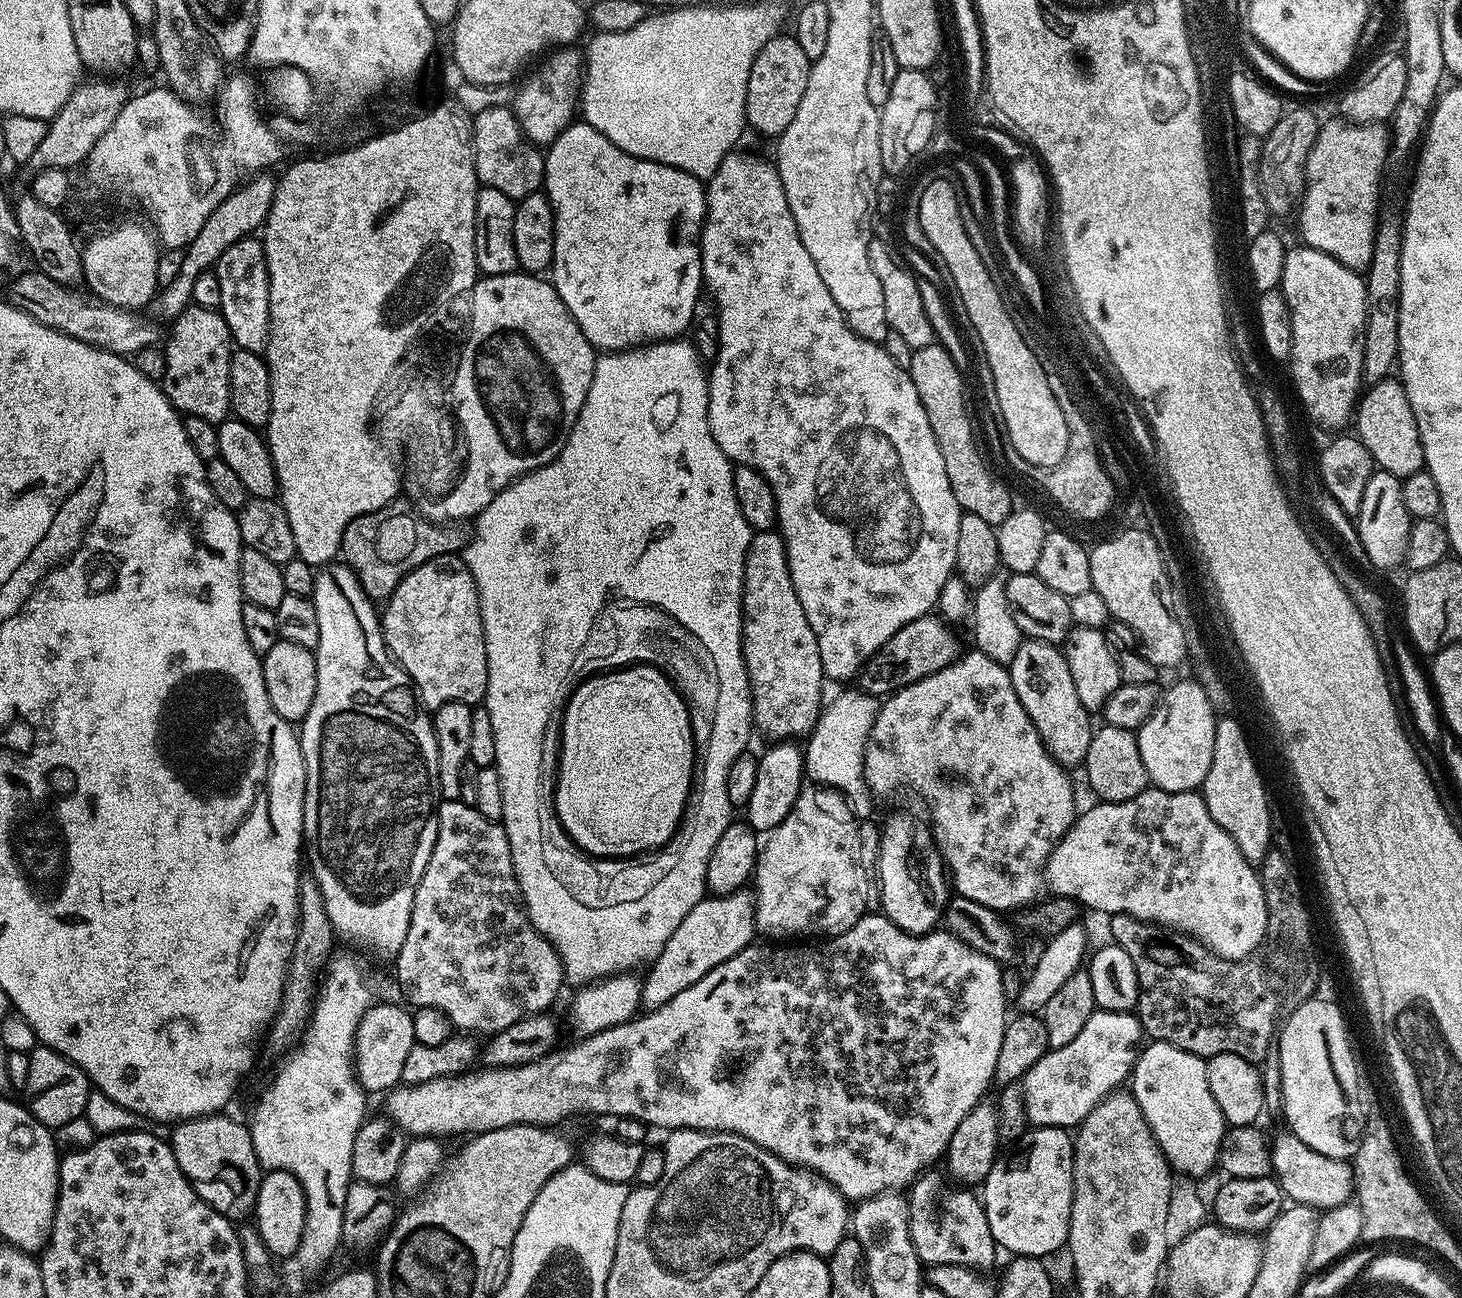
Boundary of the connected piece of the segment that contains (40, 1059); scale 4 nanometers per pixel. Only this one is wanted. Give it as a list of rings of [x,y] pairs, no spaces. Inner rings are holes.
[[[37,1046],[28,1053],[30,1070],[26,1077],[23,1095],[28,1095],[26,1107],[28,1113],[38,1122],[42,1122],[49,1130],[64,1128],[83,1117],[86,1102],[93,1092],[92,1081],[74,1062],[70,1062],[62,1054],[54,1050]]]

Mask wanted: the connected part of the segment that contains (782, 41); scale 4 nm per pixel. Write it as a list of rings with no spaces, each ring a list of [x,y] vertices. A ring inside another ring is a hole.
[[[773,34],[758,50],[754,58],[754,66],[750,66],[750,82],[746,82],[746,114],[747,127],[764,136],[778,138],[794,122],[794,114],[798,114],[798,106],[802,102],[802,94],[806,94],[808,69],[810,62],[802,46],[798,46],[795,35],[780,36]]]

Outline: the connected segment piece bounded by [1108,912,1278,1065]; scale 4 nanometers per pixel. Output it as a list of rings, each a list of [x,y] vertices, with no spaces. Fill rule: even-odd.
[[[1126,912],[1115,913],[1109,920],[1112,920],[1108,924],[1111,943],[1122,946],[1122,950],[1130,954],[1138,974],[1138,1019],[1145,1037],[1152,1036],[1148,1038],[1173,1044],[1195,1056],[1207,1058],[1214,1054],[1238,1054],[1251,1064],[1261,1063],[1274,1039],[1278,1020],[1276,1024],[1276,996],[1268,992],[1268,984],[1264,981],[1265,969],[1261,965],[1260,969],[1255,959],[1223,960],[1182,932],[1165,930]]]

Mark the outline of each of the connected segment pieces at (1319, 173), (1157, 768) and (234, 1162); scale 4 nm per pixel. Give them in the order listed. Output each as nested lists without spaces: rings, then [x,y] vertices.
[[[1335,118],[1336,120],[1324,120],[1320,126],[1320,132],[1316,135],[1314,146],[1308,155],[1307,166],[1304,168],[1304,194],[1302,203],[1298,208],[1298,217],[1300,216],[1300,236],[1307,247],[1314,250],[1322,250],[1322,254],[1330,254],[1342,266],[1346,266],[1351,272],[1361,274],[1367,273],[1370,266],[1370,254],[1374,254],[1374,234],[1376,233],[1376,217],[1382,207],[1380,201],[1380,179],[1384,176],[1384,167],[1390,164],[1390,132],[1384,124],[1353,124],[1351,120]]]
[[[1195,678],[1180,680],[1173,688],[1164,688],[1160,703],[1150,714],[1148,721],[1136,732],[1138,750],[1146,766],[1149,781],[1164,792],[1194,792],[1203,785],[1210,770],[1210,758],[1214,758],[1214,730],[1218,715],[1211,708],[1205,691]]]
[[[213,1114],[199,1116],[193,1120],[181,1120],[172,1128],[172,1153],[182,1170],[182,1174],[194,1186],[194,1190],[207,1202],[215,1212],[222,1214],[227,1220],[239,1222],[244,1215],[251,1213],[256,1206],[258,1186],[262,1169],[256,1151],[252,1145],[252,1134],[247,1123],[239,1124],[236,1120],[224,1116],[228,1114]]]

